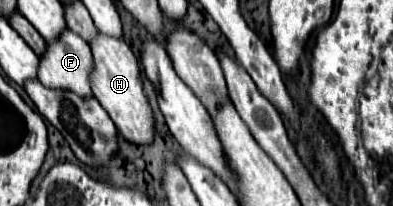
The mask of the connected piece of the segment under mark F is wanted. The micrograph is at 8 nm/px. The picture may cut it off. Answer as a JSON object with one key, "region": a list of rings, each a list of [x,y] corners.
{"region":[[[65,31],[55,43],[47,45],[45,55],[39,61],[39,81],[49,87],[49,89],[63,89],[63,91],[73,91],[75,95],[89,99],[93,97],[91,89],[91,73],[93,73],[93,53],[91,47],[73,31]]]}

